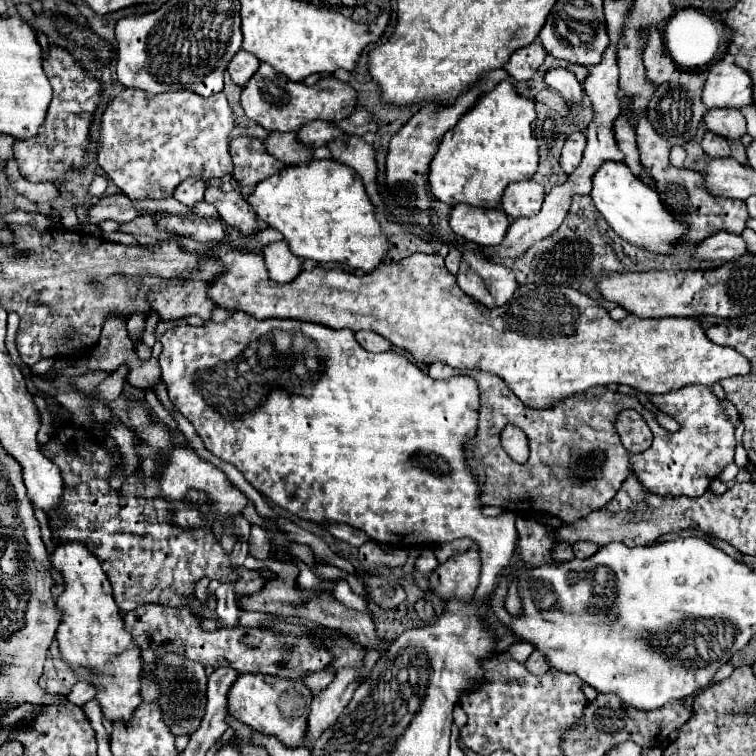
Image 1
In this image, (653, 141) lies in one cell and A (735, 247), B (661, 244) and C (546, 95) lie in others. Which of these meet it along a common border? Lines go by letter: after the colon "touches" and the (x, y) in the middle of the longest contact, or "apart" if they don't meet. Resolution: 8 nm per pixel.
A: touches (718, 230)
B: touches (670, 213)
C: apart

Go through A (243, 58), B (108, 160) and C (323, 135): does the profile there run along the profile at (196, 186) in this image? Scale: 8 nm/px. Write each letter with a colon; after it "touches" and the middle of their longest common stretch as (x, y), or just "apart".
A: apart
B: touches (187, 179)
C: apart

